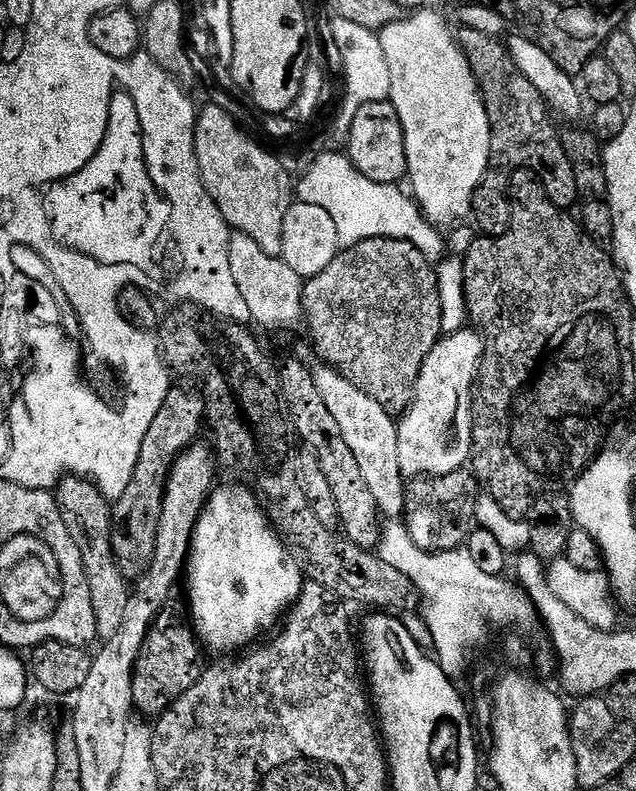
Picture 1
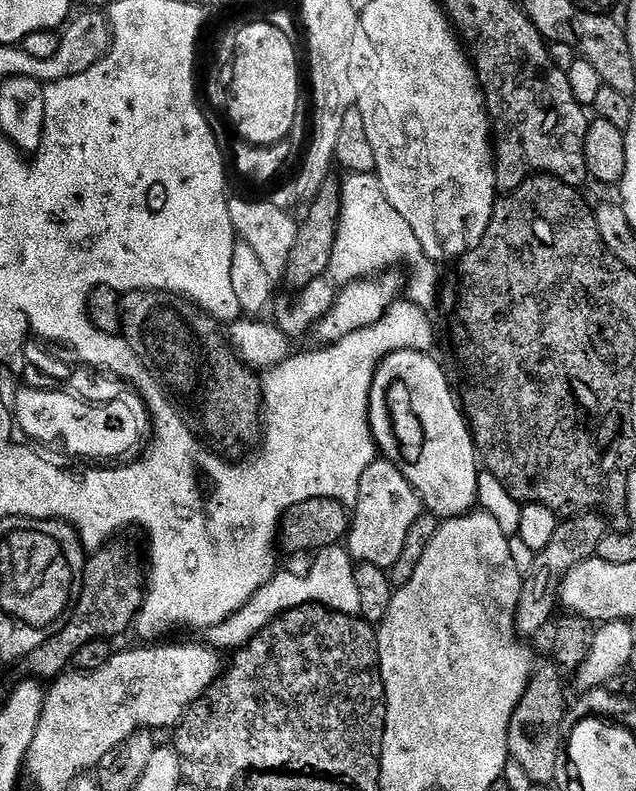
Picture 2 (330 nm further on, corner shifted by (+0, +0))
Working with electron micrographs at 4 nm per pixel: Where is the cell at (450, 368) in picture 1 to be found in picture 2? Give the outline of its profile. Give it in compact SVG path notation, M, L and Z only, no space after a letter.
M378 458L362 474L354 511L356 518L352 524L352 533L348 536L348 542L346 541L346 549L352 560L388 570L401 558L406 548L408 532L420 514L423 514L424 507L420 496L401 474L395 461Z

